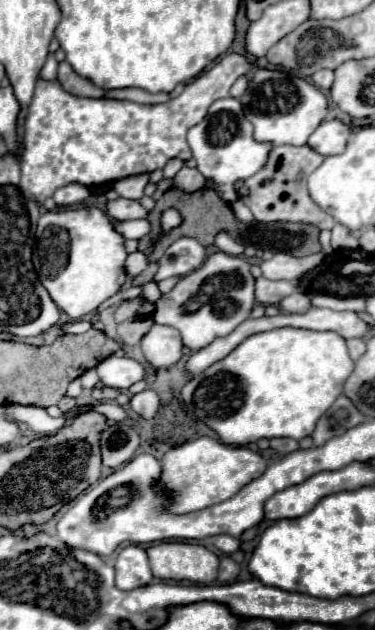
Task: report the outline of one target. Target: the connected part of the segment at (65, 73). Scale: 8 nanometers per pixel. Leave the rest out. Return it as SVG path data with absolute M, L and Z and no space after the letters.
M60 62L58 66L58 82L62 84L62 88L66 88L66 92L74 94L74 96L86 96L86 98L102 98L104 90L96 88L92 82L80 78L68 62Z

